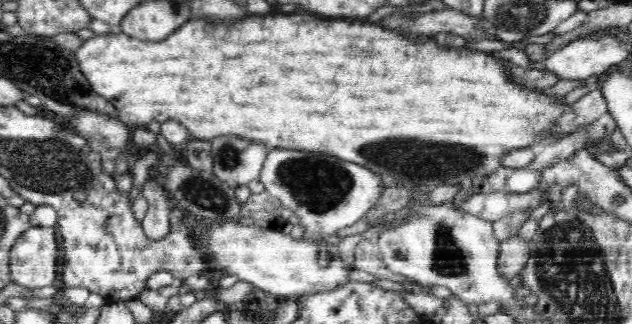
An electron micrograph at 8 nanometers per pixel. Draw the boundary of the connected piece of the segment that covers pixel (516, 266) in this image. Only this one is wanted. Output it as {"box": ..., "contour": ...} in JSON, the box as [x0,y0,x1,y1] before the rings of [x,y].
{"box":[497,236,527,280],"contour":[[[513,236],[499,243],[499,253],[497,253],[497,272],[498,275],[505,280],[511,280],[516,277],[525,261],[527,261],[527,242],[523,242]]]}

